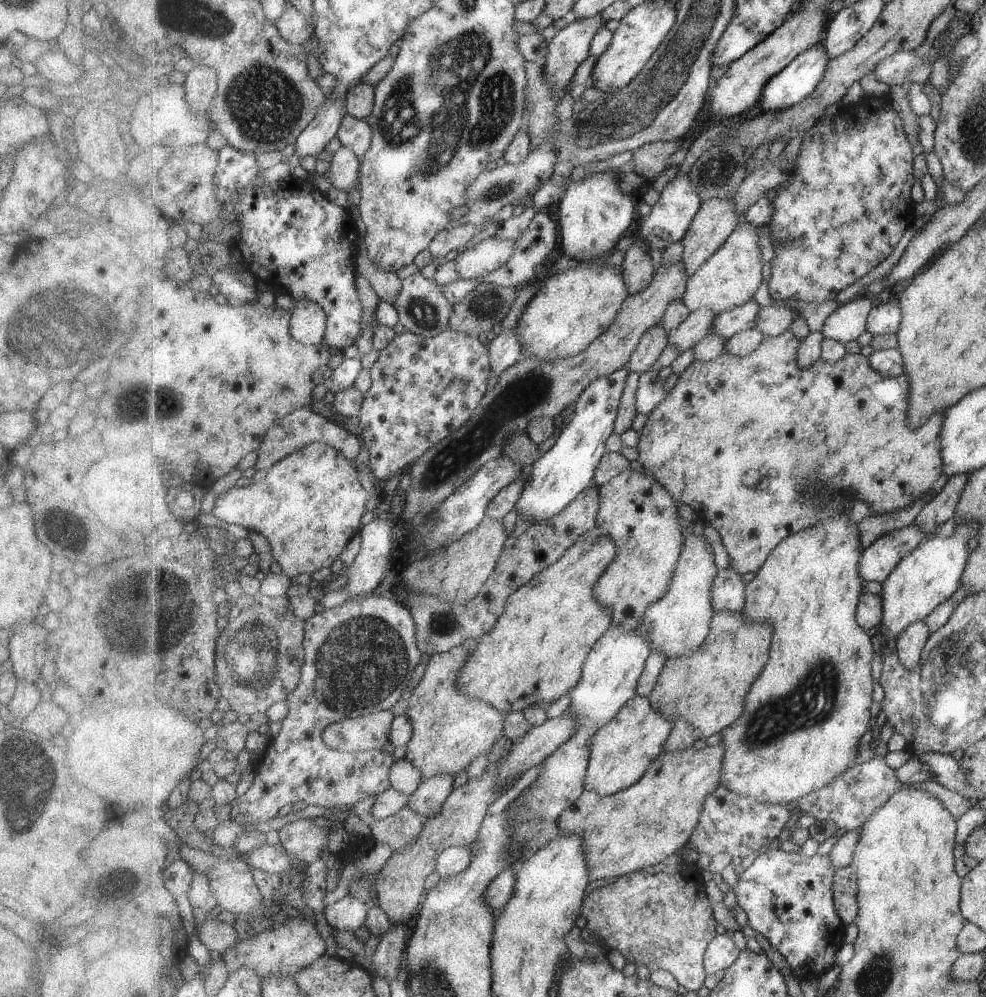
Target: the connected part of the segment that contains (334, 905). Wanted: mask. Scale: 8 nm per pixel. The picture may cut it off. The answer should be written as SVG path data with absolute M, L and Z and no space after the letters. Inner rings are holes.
M348 893L343 899L327 903L324 915L333 930L355 931L366 925L370 904Z

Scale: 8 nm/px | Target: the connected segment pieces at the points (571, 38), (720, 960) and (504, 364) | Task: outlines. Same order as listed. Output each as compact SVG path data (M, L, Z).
M597 14L593 18L570 19L565 28L556 32L543 65L553 88L570 88L577 68L592 56L591 42L604 26L605 18Z
M719 934L713 943L709 944L705 954L705 971L708 975L717 974L719 970L726 970L735 964L741 950L735 946L729 934Z
M515 327L513 330L500 333L497 338L491 340L488 350L492 358L492 370L496 379L525 356L523 344L521 344L521 338L519 338L519 328Z

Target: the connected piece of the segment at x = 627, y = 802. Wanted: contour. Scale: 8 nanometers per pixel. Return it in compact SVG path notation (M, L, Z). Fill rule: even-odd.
M721 742L718 746L707 746L703 750L695 750L695 748L685 748L685 750L677 750L677 752L666 752L664 751L657 759L652 763L652 766L648 769L648 772L631 788L626 790L621 790L617 794L610 796L601 796L599 792L594 792L593 790L586 790L583 792L583 796L573 804L572 808L567 808L559 821L557 822L560 833L562 834L579 834L583 838L585 844L585 857L588 861L589 872L591 872L591 882L595 880L611 880L611 878L619 879L620 877L633 874L633 872L640 872L645 870L645 868L650 868L651 866L656 866L661 862L665 861L669 856L679 850L679 848L686 847L695 832L695 828L700 824L700 815L705 806L705 802L709 796L715 793L720 785L721 774L723 774L725 760L725 744Z

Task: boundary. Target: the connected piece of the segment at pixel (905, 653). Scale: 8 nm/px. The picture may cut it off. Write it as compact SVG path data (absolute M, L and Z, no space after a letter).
M917 620L896 639L896 652L904 666L914 670L921 666L924 649L931 639L931 628L925 620Z

